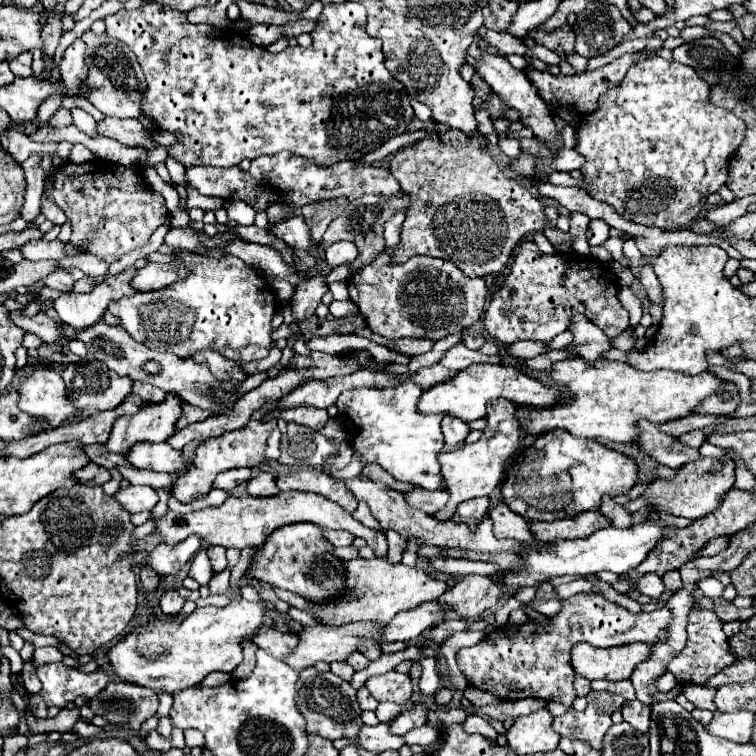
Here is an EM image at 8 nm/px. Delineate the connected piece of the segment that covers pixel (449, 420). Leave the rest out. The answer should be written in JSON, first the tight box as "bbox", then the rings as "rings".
{"bbox":[442,414,470,446],"rings":[[[446,414],[442,420],[442,432],[444,432],[444,440],[448,446],[464,440],[470,432],[468,422],[460,422],[460,418],[452,418],[452,414]]]}

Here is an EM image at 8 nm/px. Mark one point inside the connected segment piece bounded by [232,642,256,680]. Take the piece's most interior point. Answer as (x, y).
(247, 666)

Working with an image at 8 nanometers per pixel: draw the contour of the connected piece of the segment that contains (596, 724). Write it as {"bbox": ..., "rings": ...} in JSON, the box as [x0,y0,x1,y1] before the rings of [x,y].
{"bbox":[554,692,624,748],"rings":[[[590,692],[588,698],[588,706],[582,712],[576,710],[568,710],[564,716],[554,718],[554,730],[560,736],[566,738],[574,738],[574,740],[584,740],[588,742],[592,748],[600,748],[604,734],[608,732],[608,728],[612,726],[610,714],[614,710],[620,710],[624,704],[624,698],[618,694],[608,694],[608,698],[604,702],[596,702],[596,694],[598,692]]]}

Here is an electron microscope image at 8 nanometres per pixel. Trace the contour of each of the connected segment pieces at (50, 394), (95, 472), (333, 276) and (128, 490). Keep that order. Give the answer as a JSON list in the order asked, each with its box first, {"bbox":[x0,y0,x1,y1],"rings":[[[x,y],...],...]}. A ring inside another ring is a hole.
[{"bbox":[18,368,74,426],"rings":[[[50,368],[34,370],[18,390],[18,408],[30,416],[44,416],[52,426],[68,418],[74,408],[66,398],[64,382],[58,372]]]},{"bbox":[76,462,112,486],"rings":[[[94,462],[86,464],[84,468],[80,468],[80,470],[76,472],[76,480],[78,480],[80,484],[86,484],[86,486],[102,486],[102,484],[110,482],[110,478],[112,478],[110,472],[108,472],[106,468],[96,466]]]},{"bbox":[328,264,351,284],"rings":[[[342,264],[336,268],[334,268],[329,274],[328,274],[328,284],[330,282],[334,282],[337,280],[347,281],[347,278],[349,279],[351,276],[350,268],[348,265]]]},{"bbox":[114,486,158,512],"rings":[[[126,486],[114,494],[114,498],[130,512],[142,512],[152,510],[158,502],[158,494],[150,486]]]}]

